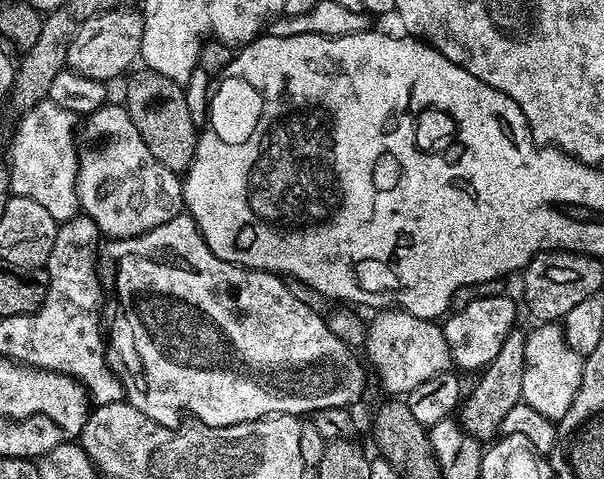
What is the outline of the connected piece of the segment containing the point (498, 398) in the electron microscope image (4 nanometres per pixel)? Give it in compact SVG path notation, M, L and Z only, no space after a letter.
M514 328L506 336L502 348L498 348L498 356L490 365L484 367L480 378L476 382L476 387L472 390L472 406L465 405L459 411L458 421L470 436L481 440L487 440L501 433L501 426L507 413L515 405L522 402L520 393L522 392L522 372L524 371L524 361L526 360L526 334L520 328Z

